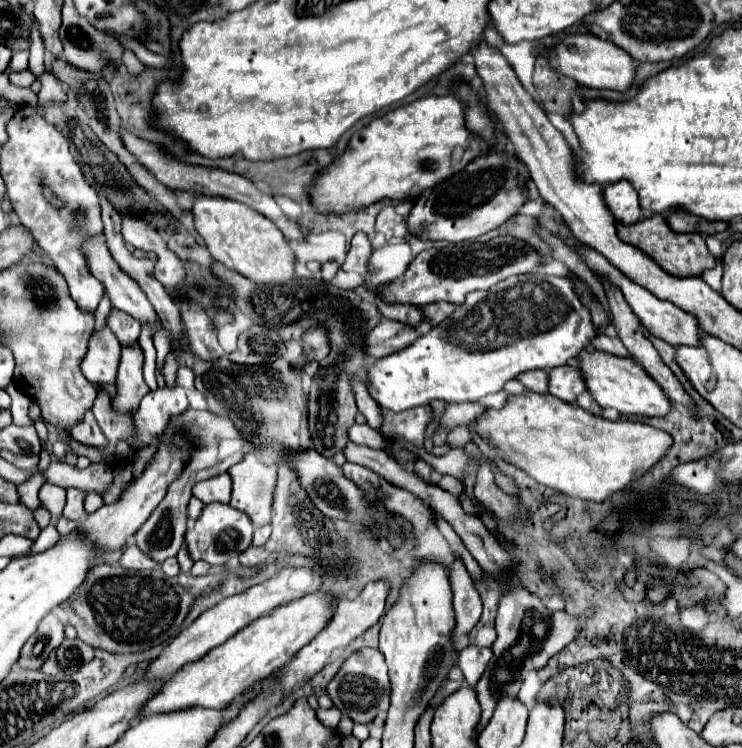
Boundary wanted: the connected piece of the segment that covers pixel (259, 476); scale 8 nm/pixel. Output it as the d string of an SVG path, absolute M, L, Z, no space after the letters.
M246 456L228 470L234 484L230 506L248 514L256 528L270 524L276 470L276 466L264 466L256 456Z

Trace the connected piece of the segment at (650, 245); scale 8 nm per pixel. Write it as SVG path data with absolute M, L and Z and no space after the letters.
M652 214L650 218L642 220L642 222L636 222L632 226L618 224L616 230L618 230L618 236L624 242L628 242L628 244L636 246L638 250L642 250L646 256L650 256L660 268L664 268L672 276L680 276L680 278L702 276L704 270L716 266L716 258L710 254L710 250L706 248L704 238L698 232L694 232L694 234L676 234L668 228L668 224L664 222L664 218L660 214Z

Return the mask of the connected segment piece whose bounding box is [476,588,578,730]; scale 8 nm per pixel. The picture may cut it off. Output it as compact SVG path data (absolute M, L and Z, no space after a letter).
M512 588L508 594L504 594L500 602L498 616L496 616L496 634L498 638L492 644L494 654L488 662L486 672L476 684L476 694L482 706L482 720L478 730L482 730L486 726L484 722L490 720L494 712L494 700L498 700L498 696L518 694L526 672L540 670L550 660L550 656L558 654L564 646L568 646L576 638L578 620L574 620L564 610L560 612L548 610L542 604L542 600L538 600L538 596L530 594L524 588Z

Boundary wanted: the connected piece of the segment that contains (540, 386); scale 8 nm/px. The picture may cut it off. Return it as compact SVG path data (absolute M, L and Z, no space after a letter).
M534 370L534 372L522 372L518 380L526 386L526 390L532 392L546 392L546 372L544 370Z

